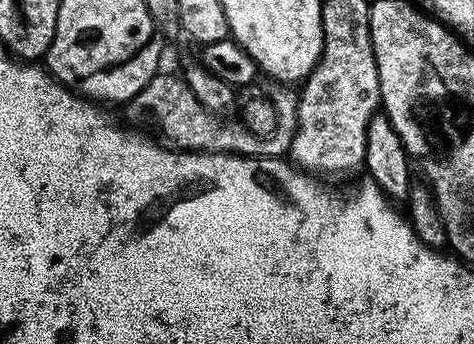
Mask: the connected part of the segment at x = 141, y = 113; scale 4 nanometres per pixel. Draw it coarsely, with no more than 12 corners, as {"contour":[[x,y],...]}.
{"contour":[[159,71],[125,106],[182,151],[287,154],[298,98],[252,98],[252,135],[226,135],[176,72]]}

